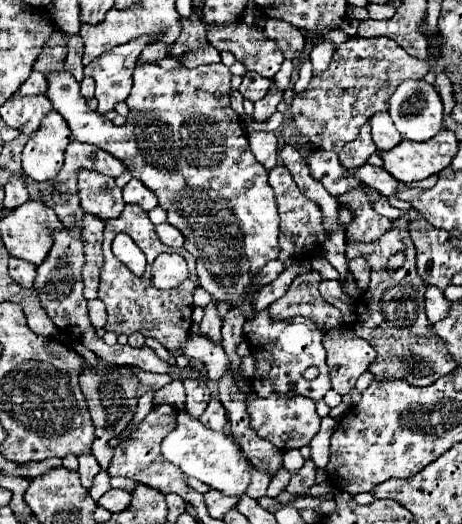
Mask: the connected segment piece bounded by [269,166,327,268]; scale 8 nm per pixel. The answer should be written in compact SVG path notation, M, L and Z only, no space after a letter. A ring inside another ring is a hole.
M277 166L277 168L269 170L269 184L275 192L275 202L277 202L279 216L281 216L281 230L279 230L279 248L281 250L279 250L277 258L283 262L285 268L289 268L297 260L309 260L309 258L321 254L323 242L327 238L327 232L323 228L321 208L313 200L309 200L301 194L301 190L293 182L293 178L285 166Z

